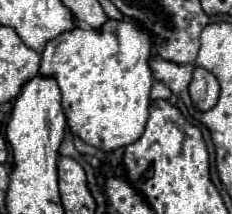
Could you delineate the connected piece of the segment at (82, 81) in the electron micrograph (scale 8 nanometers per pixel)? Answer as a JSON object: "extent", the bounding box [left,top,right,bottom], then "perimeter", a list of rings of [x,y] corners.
{"extent":[39,18,155,152],"perimeter":[[[109,18],[99,30],[73,28],[45,44],[39,74],[57,78],[69,128],[83,142],[103,152],[113,152],[133,144],[143,134],[153,86],[153,72],[149,66],[153,44],[155,36],[139,26],[139,22],[127,18]]]}

